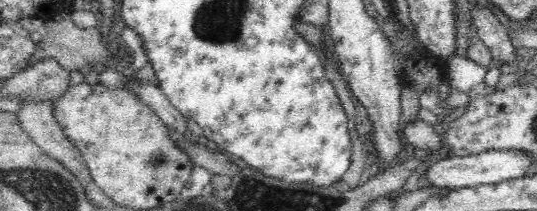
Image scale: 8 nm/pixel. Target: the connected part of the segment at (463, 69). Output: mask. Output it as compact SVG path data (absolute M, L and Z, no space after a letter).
M454 55L448 62L447 73L450 77L450 89L463 93L468 93L479 83L484 83L483 78L489 71L489 67L481 66L473 60L459 55Z

